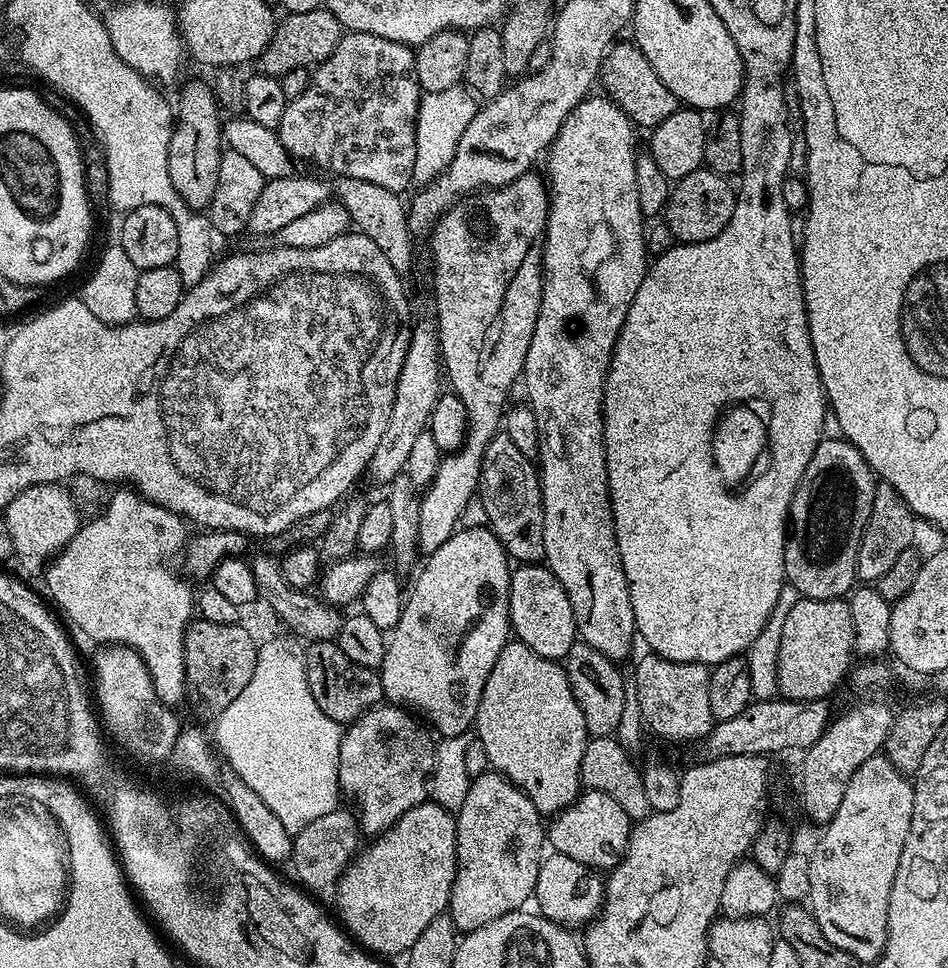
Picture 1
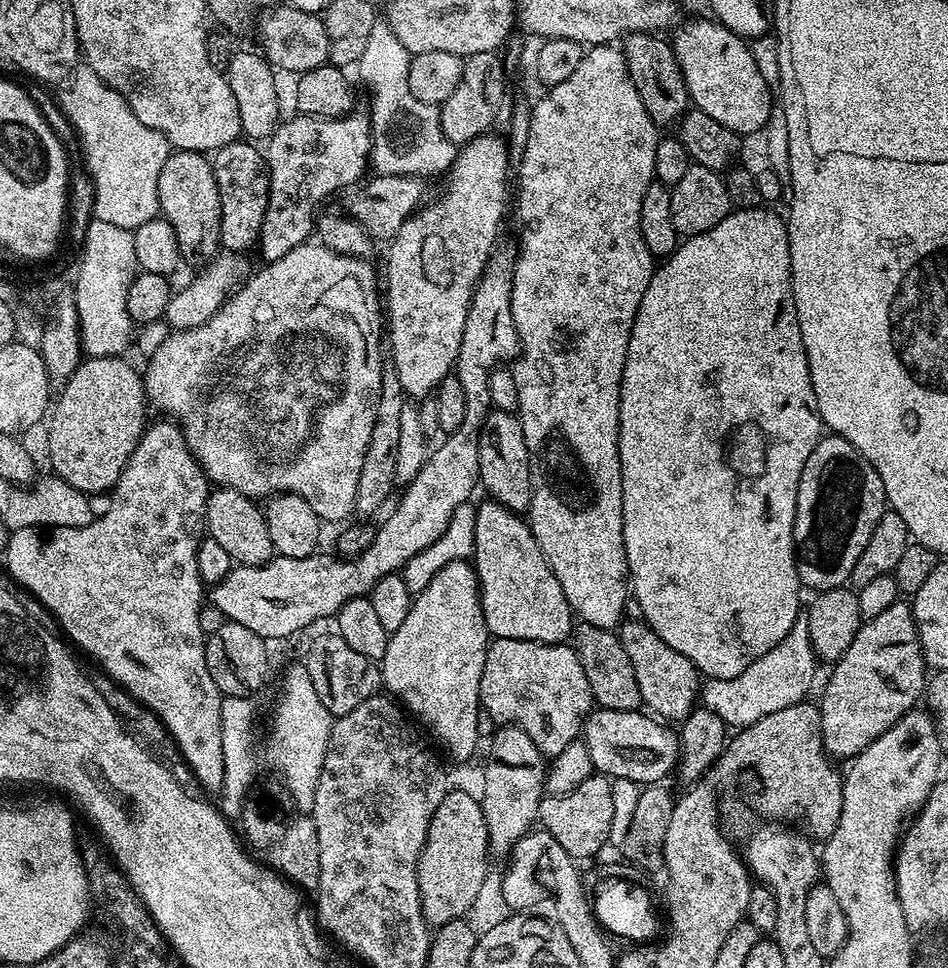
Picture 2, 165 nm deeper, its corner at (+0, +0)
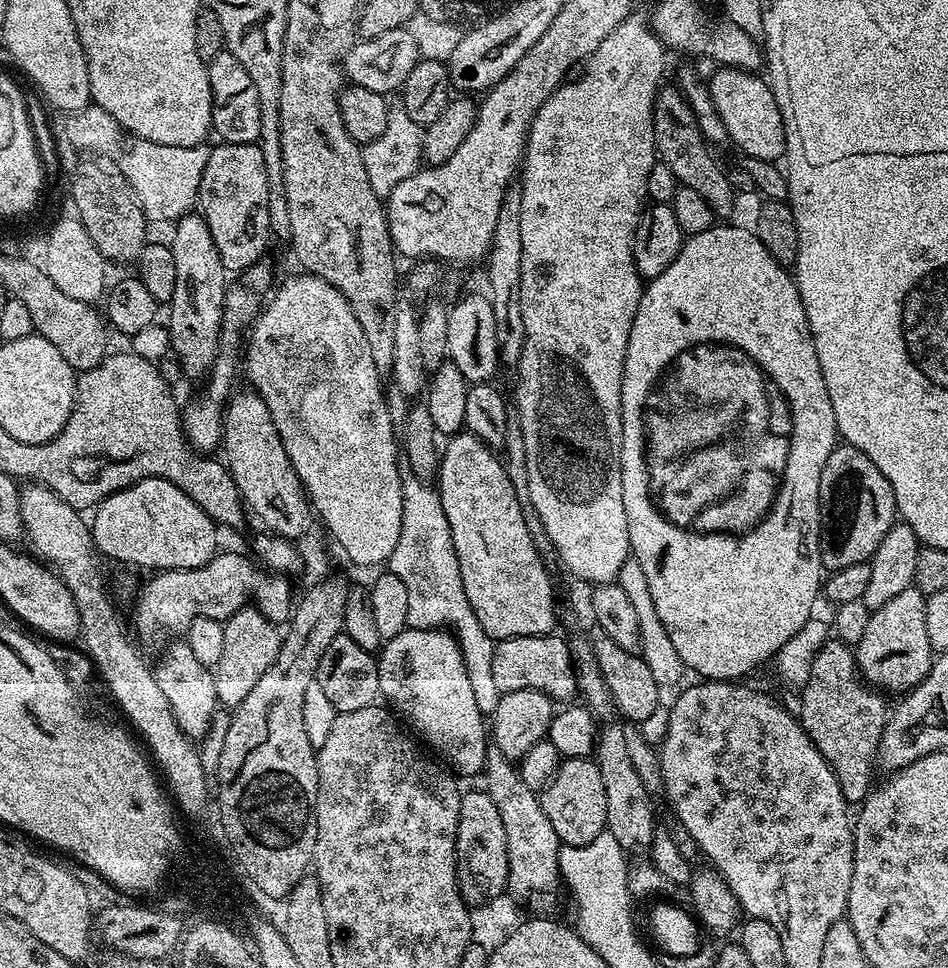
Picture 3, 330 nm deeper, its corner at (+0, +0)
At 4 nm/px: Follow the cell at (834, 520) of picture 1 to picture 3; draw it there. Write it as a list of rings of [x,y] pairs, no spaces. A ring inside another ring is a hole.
[[[837,443],[826,458],[820,487],[820,561],[825,569],[842,572],[846,566],[867,564],[897,520],[894,490],[886,474],[862,450]]]

